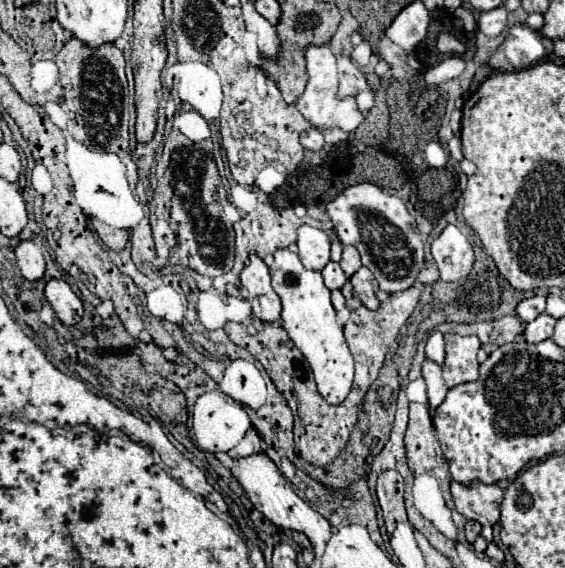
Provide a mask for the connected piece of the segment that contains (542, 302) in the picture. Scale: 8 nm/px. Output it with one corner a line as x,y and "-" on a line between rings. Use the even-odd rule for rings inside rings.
534,295
534,297
528,297
528,299
518,303
516,315
524,323
528,323
528,321
534,321
540,313
544,313
544,309
546,309
546,297
544,295

